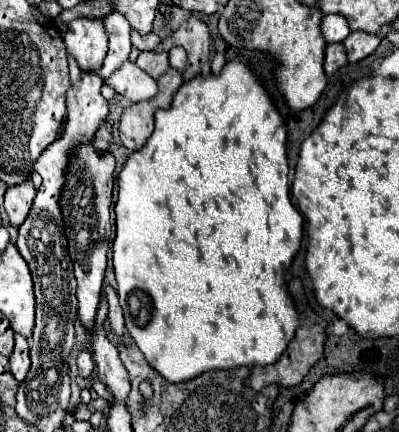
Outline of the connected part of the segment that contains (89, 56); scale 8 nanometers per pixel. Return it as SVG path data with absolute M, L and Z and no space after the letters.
M76 18L64 34L68 52L78 60L80 70L98 70L108 52L104 18Z

